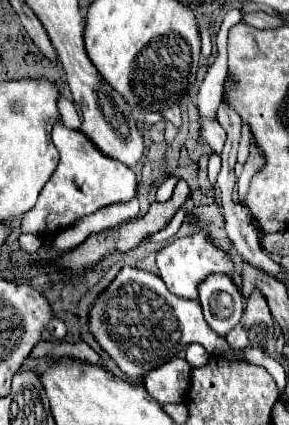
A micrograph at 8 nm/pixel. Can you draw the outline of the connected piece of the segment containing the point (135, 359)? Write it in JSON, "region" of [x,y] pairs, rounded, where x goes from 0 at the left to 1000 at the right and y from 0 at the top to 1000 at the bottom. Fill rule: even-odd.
{"region":[[[443,624],[422,628],[408,652],[318,722],[311,774],[360,826],[450,892],[505,882],[519,868],[588,849],[664,807],[706,812],[734,835],[796,840],[803,849],[851,849],[830,821],[796,816],[775,793],[754,793],[754,784],[727,774],[699,741],[692,708],[630,704],[588,689],[547,647]]]}

